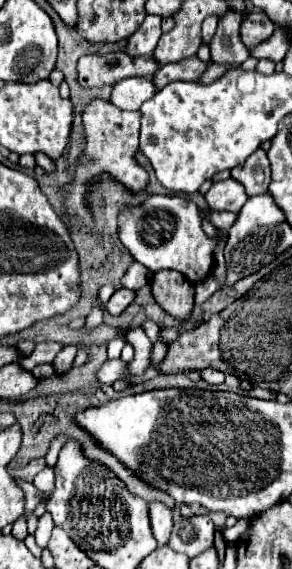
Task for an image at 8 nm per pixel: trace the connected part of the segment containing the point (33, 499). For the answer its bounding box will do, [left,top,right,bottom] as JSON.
[20,481,44,511]

